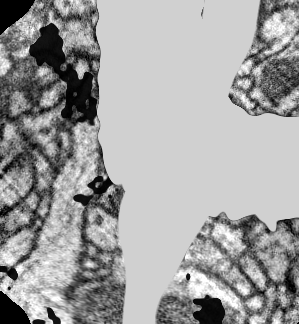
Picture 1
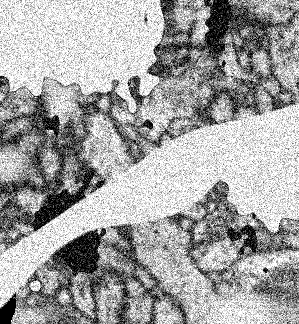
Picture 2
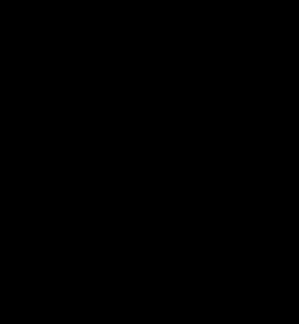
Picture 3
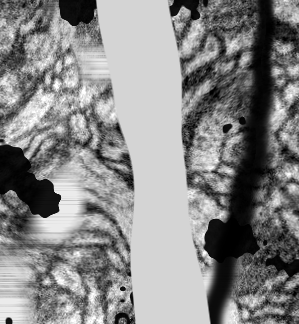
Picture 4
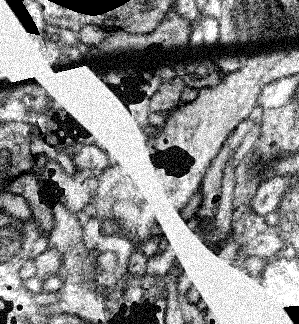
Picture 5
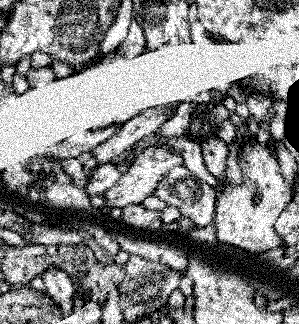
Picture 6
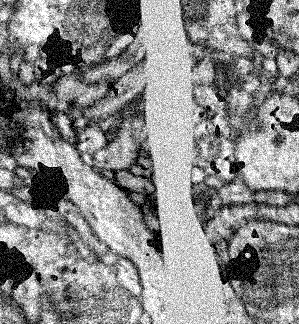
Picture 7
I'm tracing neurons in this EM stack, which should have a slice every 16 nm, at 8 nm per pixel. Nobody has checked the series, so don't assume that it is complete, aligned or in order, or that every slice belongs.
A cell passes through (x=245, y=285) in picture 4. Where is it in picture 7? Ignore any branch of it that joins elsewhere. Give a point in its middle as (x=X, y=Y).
(x=275, y=273)

